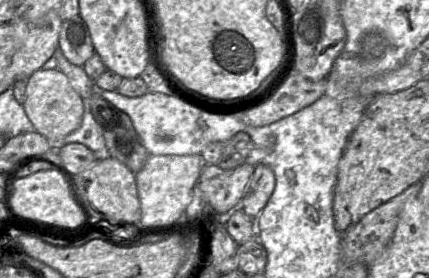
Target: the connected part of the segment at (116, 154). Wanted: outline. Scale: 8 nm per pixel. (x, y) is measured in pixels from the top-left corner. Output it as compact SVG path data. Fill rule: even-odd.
M96 88L91 95L90 108L105 139L104 155L118 159L133 173L138 173L150 154L139 138L130 117L104 99Z

